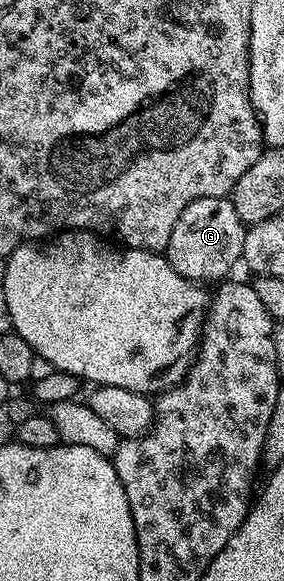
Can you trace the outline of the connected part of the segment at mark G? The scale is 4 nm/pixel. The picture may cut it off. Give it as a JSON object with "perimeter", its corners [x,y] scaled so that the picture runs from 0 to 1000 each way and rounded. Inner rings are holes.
{"perimeter":[[[803,337],[697,341],[669,348],[669,355],[641,361],[627,382],[613,382],[613,396],[599,403],[599,417],[585,429],[599,458],[641,478],[680,485],[785,484],[799,477],[789,473],[827,454],[849,453],[863,398],[863,387],[845,384]]]}

